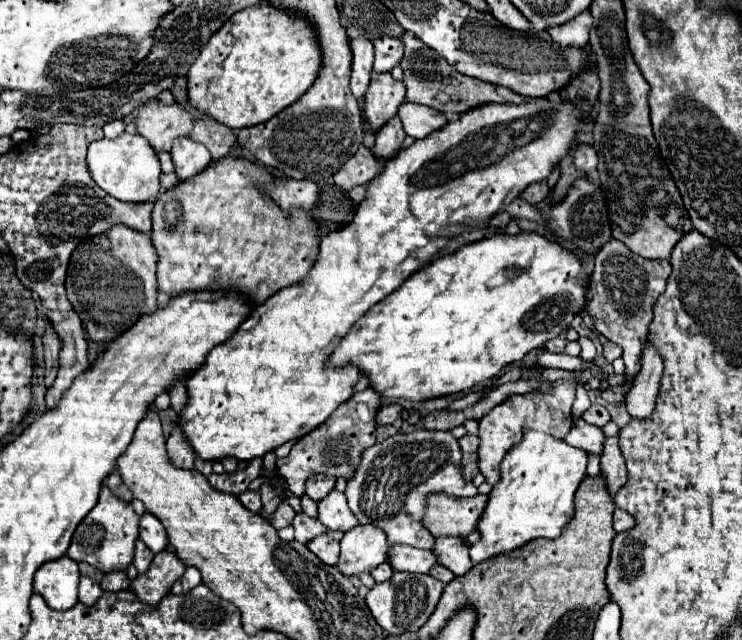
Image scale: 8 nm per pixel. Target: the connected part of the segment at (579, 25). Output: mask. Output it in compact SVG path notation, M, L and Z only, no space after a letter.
M582 12L574 20L562 24L562 26L550 28L548 34L554 38L554 42L558 42L558 46L584 48L590 28L592 28L592 16L590 16L590 12Z

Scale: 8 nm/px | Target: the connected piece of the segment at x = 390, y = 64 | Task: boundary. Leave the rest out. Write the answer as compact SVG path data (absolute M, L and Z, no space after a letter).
M378 38L372 42L374 44L374 72L390 72L404 56L402 42L398 38Z

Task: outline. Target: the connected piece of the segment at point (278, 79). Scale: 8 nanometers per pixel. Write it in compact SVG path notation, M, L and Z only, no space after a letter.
M262 2L234 14L204 44L200 56L188 70L188 100L198 110L230 128L246 128L266 122L286 106L294 104L316 82L320 68L322 48L318 46L318 36L310 18L304 18L304 14L290 14L290 10L278 10L276 6L270 6L270 2Z

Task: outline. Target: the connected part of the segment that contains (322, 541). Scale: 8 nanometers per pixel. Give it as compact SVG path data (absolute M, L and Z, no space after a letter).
M322 534L322 536L318 536L318 538L314 538L310 544L306 544L324 564L334 564L334 562L338 562L338 554L340 554L340 546L338 546L338 542L336 540L332 540L332 538L328 538L326 534Z

